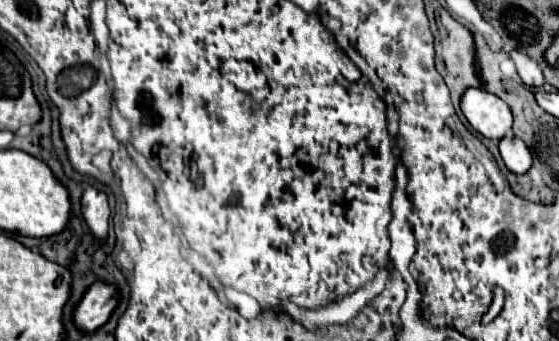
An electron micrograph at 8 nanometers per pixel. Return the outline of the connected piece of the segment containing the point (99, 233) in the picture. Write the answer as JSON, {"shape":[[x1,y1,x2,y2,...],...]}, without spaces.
{"shape":[[88,187,82,195,82,213,90,231,98,239,104,239,108,233,108,219,110,219,108,195,104,191,98,191,96,187]]}

